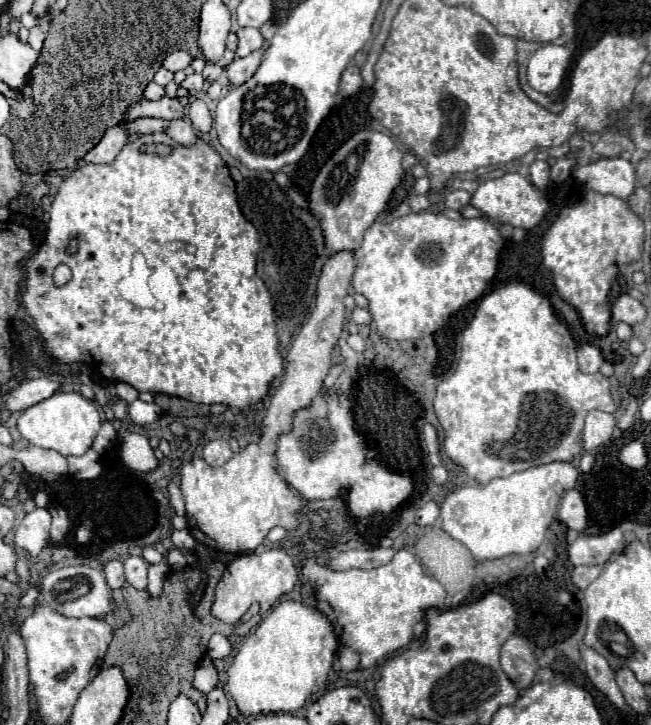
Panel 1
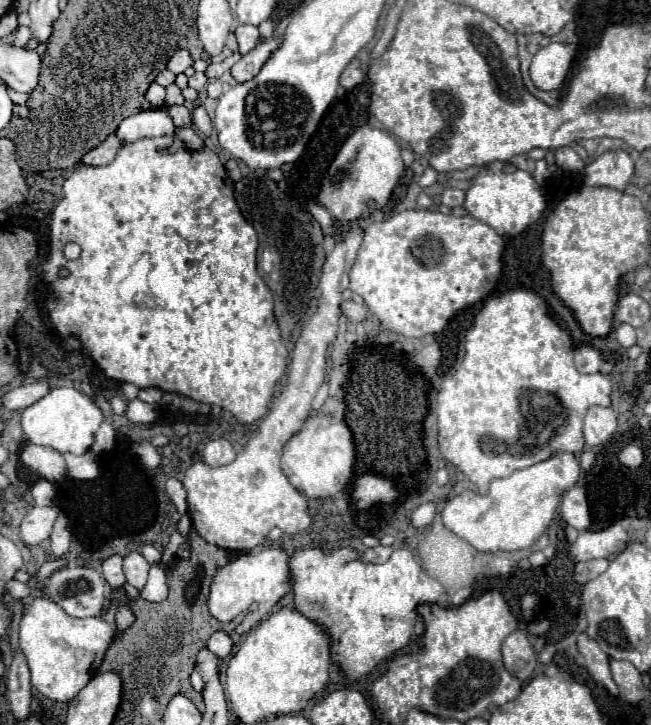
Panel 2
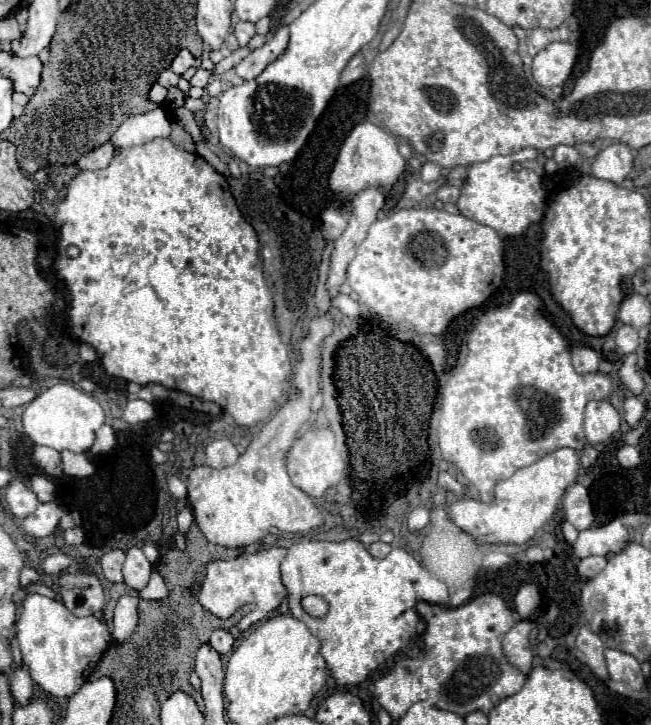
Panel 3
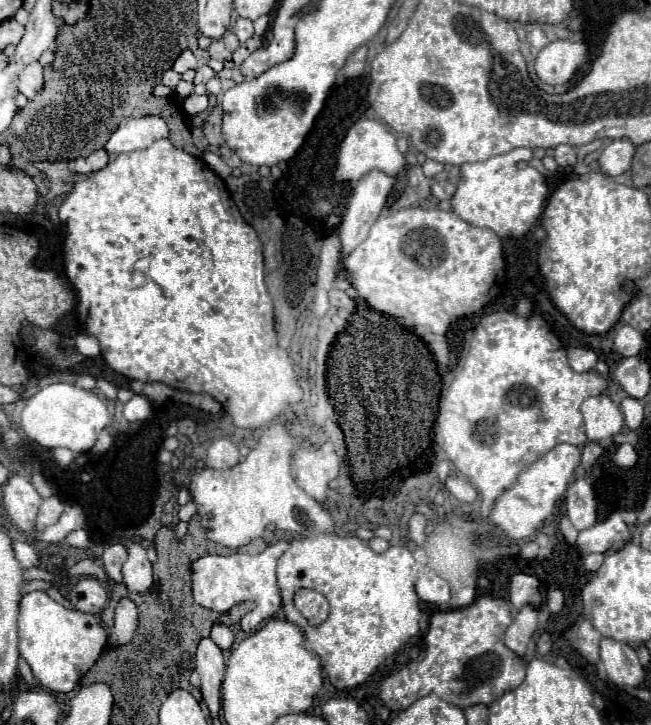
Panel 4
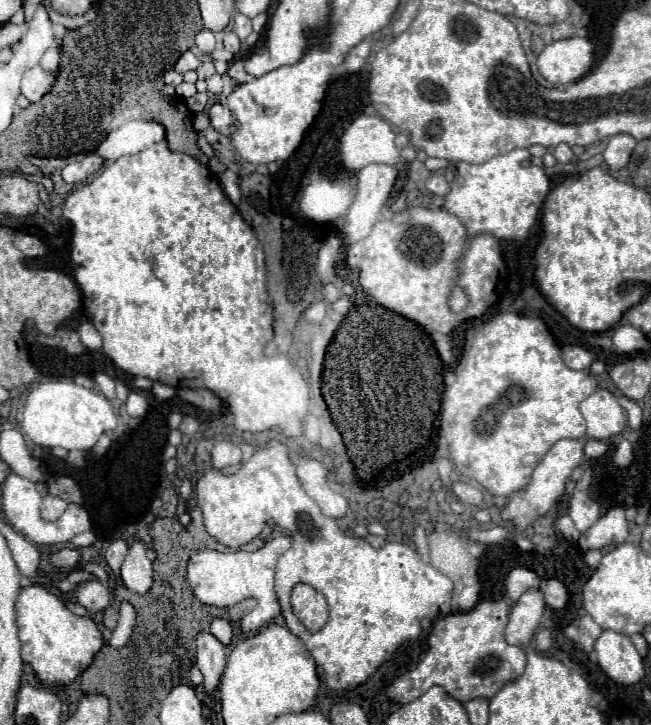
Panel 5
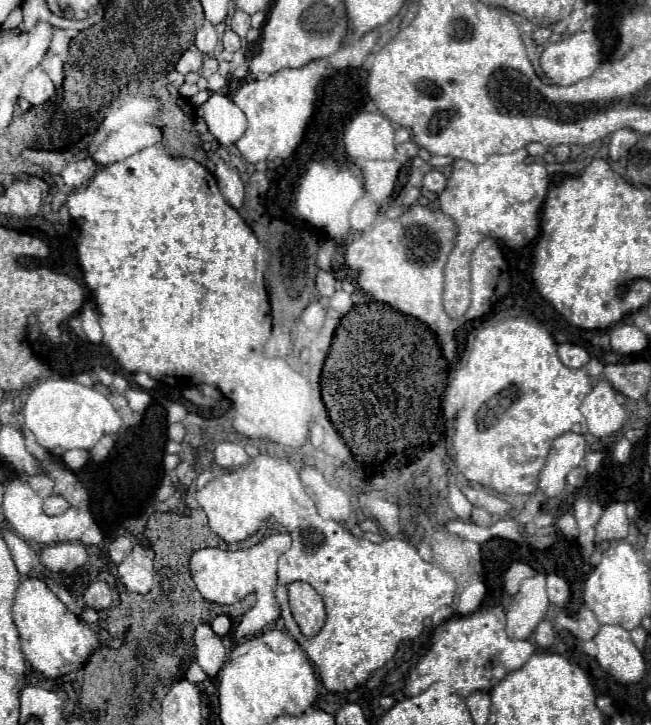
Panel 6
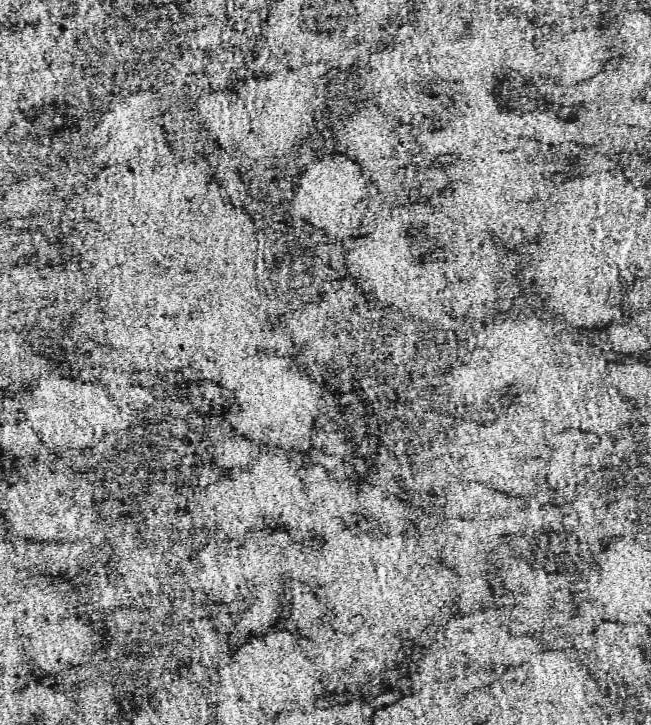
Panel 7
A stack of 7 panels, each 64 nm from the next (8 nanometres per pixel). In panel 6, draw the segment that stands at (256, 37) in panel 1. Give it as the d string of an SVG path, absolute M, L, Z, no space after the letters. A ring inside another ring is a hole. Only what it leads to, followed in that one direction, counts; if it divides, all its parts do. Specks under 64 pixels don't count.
M236 10L234 12L234 16L232 16L232 20L230 20L230 28L238 34L238 36L246 36L246 32L250 30L250 16L246 14L246 12L242 12L242 10Z

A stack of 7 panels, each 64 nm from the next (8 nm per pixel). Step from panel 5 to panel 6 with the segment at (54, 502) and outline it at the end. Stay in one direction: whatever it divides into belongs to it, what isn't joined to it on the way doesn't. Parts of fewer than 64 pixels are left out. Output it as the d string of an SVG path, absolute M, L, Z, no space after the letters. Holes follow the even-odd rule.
M48 496L46 502L44 502L44 512L48 512L50 516L66 512L68 508L70 508L70 504L62 496Z

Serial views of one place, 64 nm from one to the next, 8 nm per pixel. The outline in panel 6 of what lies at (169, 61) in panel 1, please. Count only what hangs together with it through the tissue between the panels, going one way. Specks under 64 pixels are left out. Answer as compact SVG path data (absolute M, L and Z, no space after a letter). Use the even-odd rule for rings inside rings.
M194 48L186 50L186 52L182 54L182 58L178 60L178 64L176 64L176 70L178 70L180 74L200 72L200 68L202 68L202 54L200 54L198 50L194 50Z

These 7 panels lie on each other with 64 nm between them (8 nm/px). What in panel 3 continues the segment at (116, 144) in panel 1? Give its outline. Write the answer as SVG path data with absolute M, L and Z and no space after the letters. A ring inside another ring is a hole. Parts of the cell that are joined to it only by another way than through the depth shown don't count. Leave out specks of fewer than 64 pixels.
M106 142L100 148L88 152L84 158L80 158L76 162L76 168L78 170L100 170L100 168L106 168L110 164L110 160L114 158L114 152L116 150L112 148L112 144Z

